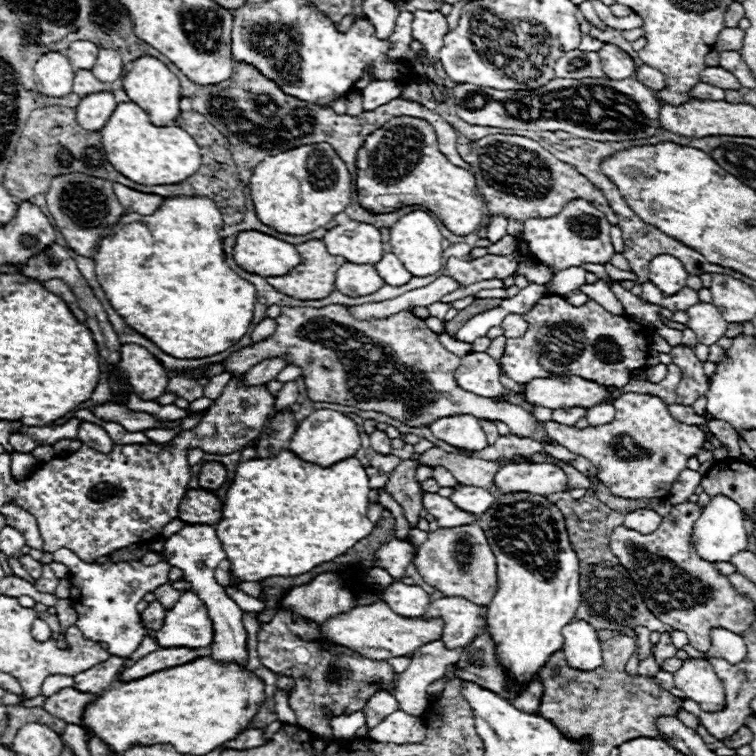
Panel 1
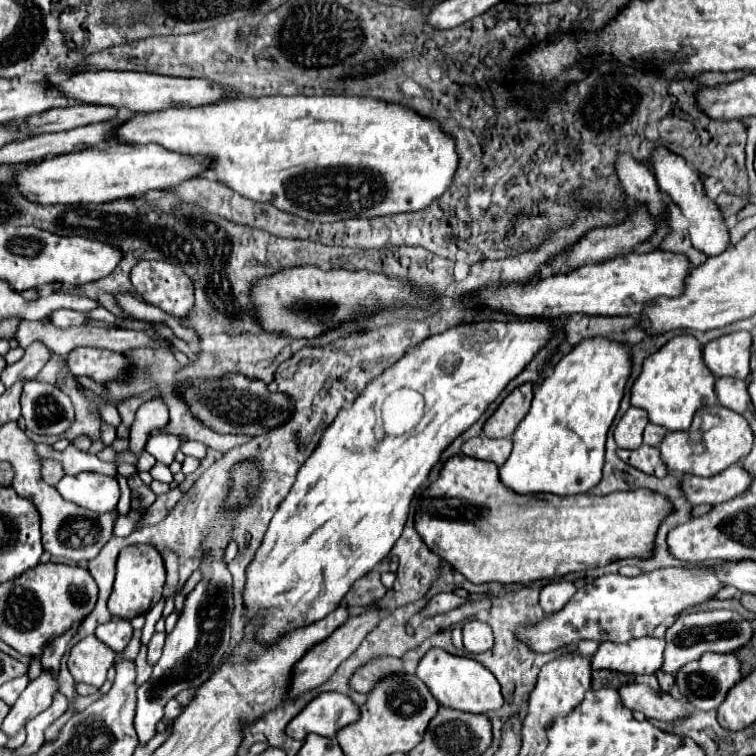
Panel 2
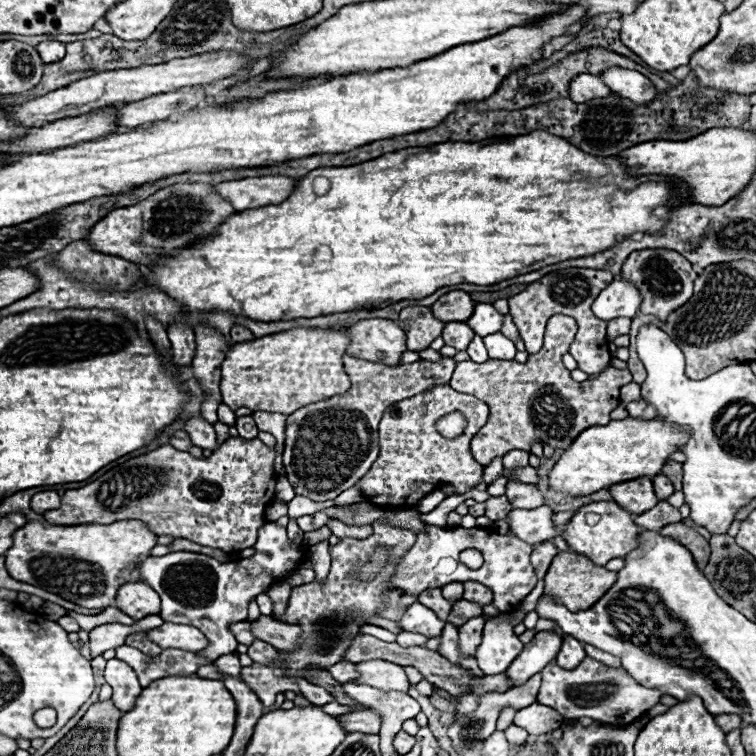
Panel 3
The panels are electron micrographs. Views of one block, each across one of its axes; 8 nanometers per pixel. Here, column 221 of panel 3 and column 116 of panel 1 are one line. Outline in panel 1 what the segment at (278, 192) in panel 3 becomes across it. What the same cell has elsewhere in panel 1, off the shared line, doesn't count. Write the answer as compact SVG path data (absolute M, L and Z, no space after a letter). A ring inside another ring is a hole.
M114 184L114 194L118 196L118 200L122 202L126 212L136 212L140 216L150 216L154 214L160 204L164 202L162 196L158 194L144 194L144 192L136 192L132 188L126 188L122 184Z

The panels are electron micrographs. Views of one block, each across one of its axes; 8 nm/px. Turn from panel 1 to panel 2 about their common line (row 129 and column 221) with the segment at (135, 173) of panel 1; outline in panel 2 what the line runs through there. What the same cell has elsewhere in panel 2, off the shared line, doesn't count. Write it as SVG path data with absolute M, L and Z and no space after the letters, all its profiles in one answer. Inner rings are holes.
M268 96L268 98L232 98L228 102L212 104L212 106L198 106L198 108L168 108L162 112L152 112L152 114L136 114L130 118L126 124L120 126L122 130L118 136L122 136L126 142L132 144L160 144L168 150L176 152L186 152L186 154L200 154L200 156L214 156L212 172L216 174L216 180L232 188L234 192L256 200L256 202L268 202L274 204L278 210L296 214L304 220L312 222L338 222L338 220L348 220L348 218L376 218L376 216L392 216L392 214L404 214L404 212L418 212L428 208L434 200L442 198L442 194L450 188L454 182L456 170L458 170L458 152L456 152L456 140L446 134L440 128L440 122L436 122L430 116L424 116L404 104L398 102L388 102L382 98L372 98L372 96Z

